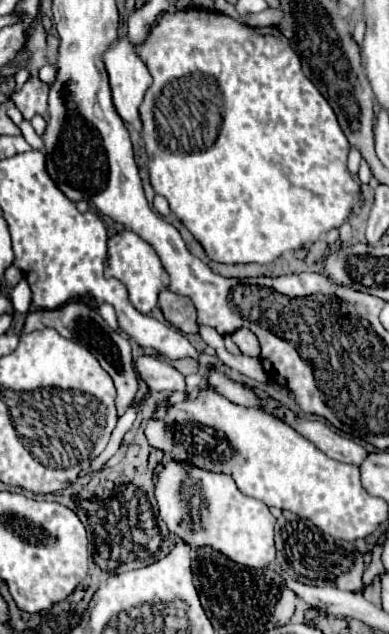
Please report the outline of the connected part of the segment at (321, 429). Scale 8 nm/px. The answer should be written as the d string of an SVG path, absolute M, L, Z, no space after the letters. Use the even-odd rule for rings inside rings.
M245 385L245 387L255 393L255 397L263 405L263 411L269 411L271 415L285 421L291 429L295 429L299 435L309 439L315 447L319 447L331 459L351 463L351 465L359 465L365 459L367 451L352 437L335 432L331 427L327 427L323 421L301 417L299 413L291 411L287 405L283 405L281 401L277 401L275 397L271 397L267 391L263 391L259 387L251 387L251 385Z

